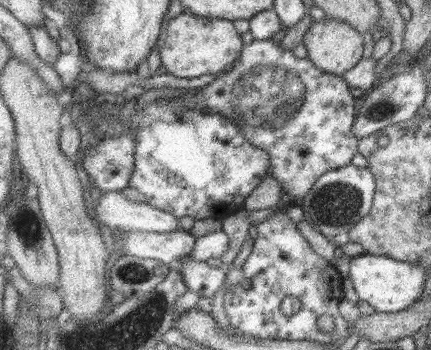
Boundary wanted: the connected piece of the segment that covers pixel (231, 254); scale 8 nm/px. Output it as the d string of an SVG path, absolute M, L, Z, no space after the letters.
M245 208L234 213L232 216L227 216L222 220L222 229L228 234L230 247L227 252L220 258L222 267L230 267L235 256L239 254L242 246L245 244L245 239L249 235L249 226L251 219L247 216L249 211Z

